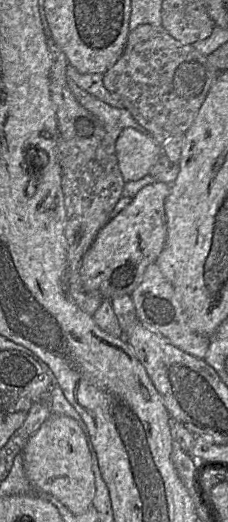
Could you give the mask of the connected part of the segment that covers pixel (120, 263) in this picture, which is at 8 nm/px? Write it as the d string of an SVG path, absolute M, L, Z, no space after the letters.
M156 181L141 188L132 201L98 232L84 255L79 269L82 287L86 292L99 294L111 301L131 295L141 283L146 268L155 263L167 238L165 199L171 185Z

